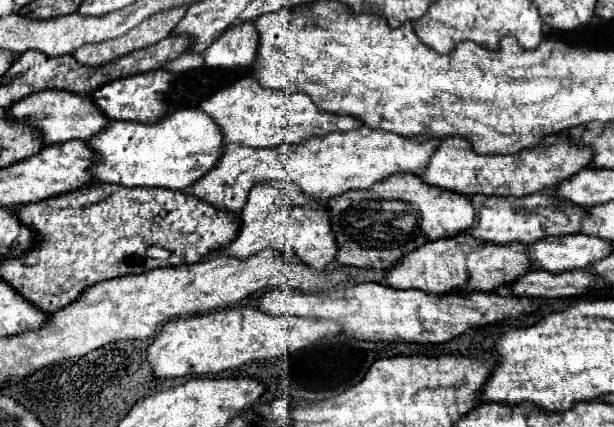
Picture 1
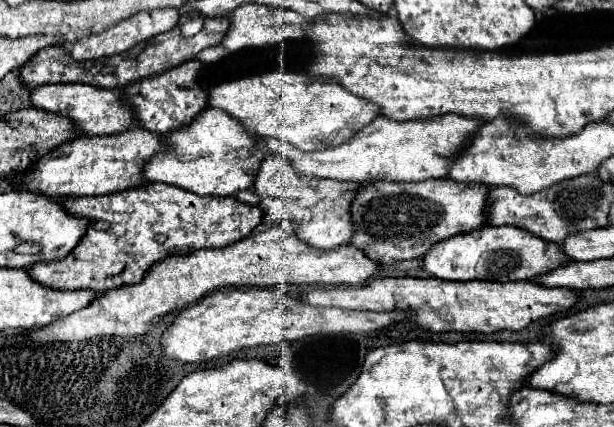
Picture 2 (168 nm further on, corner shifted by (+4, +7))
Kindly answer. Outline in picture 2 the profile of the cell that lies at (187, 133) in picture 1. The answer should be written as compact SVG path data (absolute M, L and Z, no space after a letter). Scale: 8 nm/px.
M206 107L202 113L192 119L188 125L182 125L178 129L172 129L170 133L162 135L164 149L154 153L150 159L146 159L142 167L142 175L146 181L160 181L160 183L170 183L176 187L182 187L186 191L192 191L196 195L234 195L236 191L250 189L252 181L256 177L256 171L260 167L260 161L264 159L264 153L254 147L256 137L248 135L240 123L236 123L228 113L220 109Z

